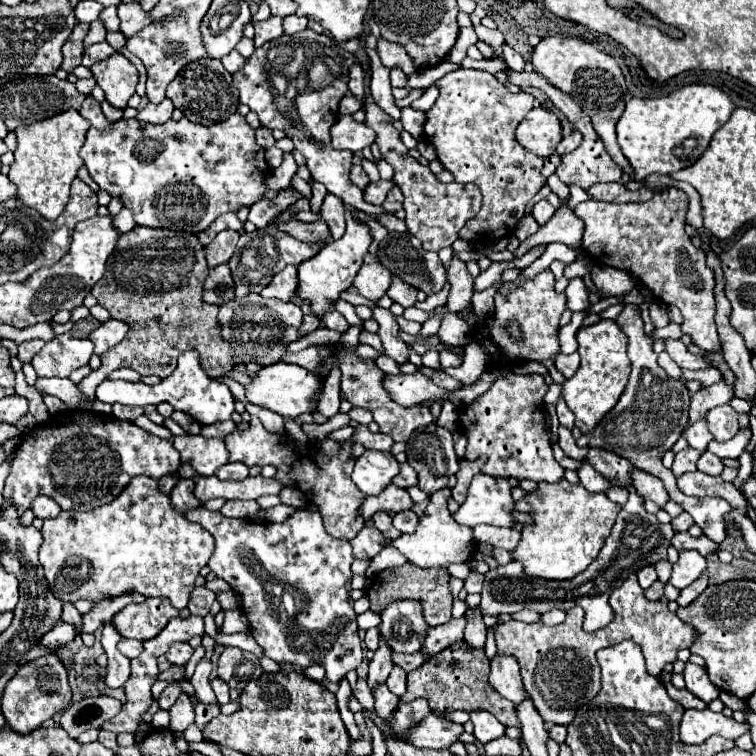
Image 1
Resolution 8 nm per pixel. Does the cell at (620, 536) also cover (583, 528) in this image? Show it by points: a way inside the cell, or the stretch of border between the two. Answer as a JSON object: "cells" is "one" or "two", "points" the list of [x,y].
{"cells":"two","points":[[565,580],[575,578],[576,575],[584,572],[598,558],[608,535],[611,535],[611,530],[615,525],[617,516],[622,510],[622,505]]}

